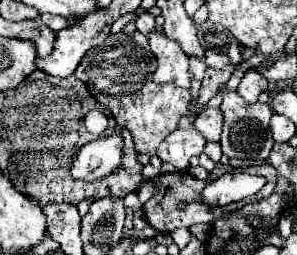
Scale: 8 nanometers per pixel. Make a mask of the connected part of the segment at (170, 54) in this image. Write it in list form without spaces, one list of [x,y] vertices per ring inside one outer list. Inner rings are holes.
[[[153,28],[149,34],[149,50],[159,62],[159,70],[153,72],[153,80],[171,82],[181,88],[191,88],[189,78],[189,58],[181,52],[181,46],[175,40],[169,40],[165,34]]]

